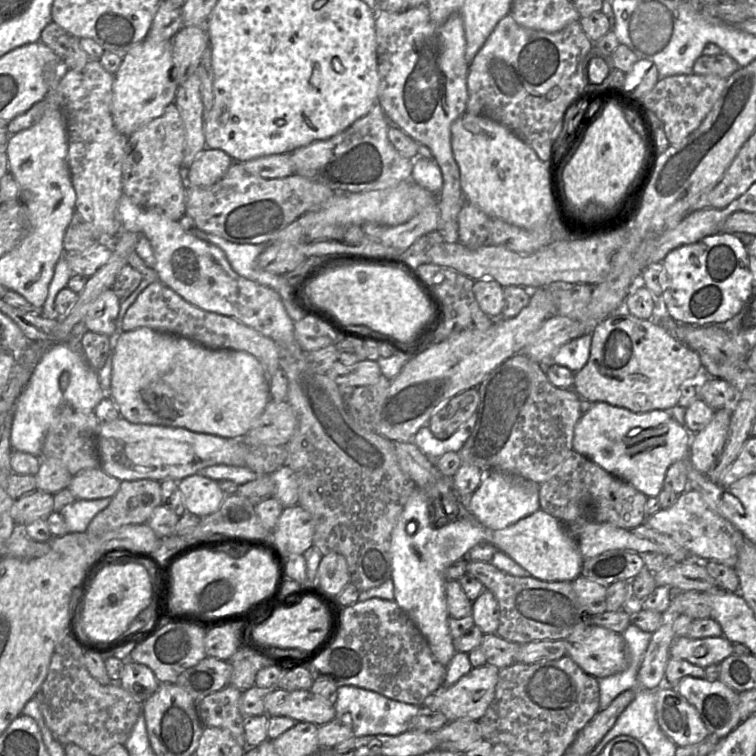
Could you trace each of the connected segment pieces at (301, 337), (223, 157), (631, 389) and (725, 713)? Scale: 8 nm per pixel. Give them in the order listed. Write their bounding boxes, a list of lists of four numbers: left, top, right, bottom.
[[293,315,339,353],[184,147,233,186],[574,308,703,413],[676,676,742,738]]

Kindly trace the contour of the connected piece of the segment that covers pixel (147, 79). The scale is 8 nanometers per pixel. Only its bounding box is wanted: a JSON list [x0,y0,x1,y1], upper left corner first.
[111,38,178,136]

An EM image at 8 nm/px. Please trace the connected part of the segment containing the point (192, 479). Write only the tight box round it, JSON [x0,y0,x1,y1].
[178,474,226,517]

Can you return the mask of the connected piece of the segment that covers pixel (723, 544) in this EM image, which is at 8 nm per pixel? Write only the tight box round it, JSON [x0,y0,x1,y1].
[643,488,746,568]

